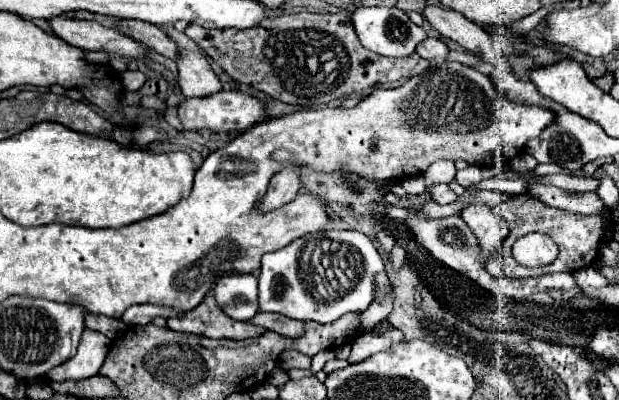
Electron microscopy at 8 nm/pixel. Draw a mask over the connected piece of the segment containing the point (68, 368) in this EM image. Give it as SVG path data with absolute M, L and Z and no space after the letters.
M86 329L80 337L80 345L74 357L56 365L46 373L48 381L80 381L96 375L108 355L110 341L98 331Z

